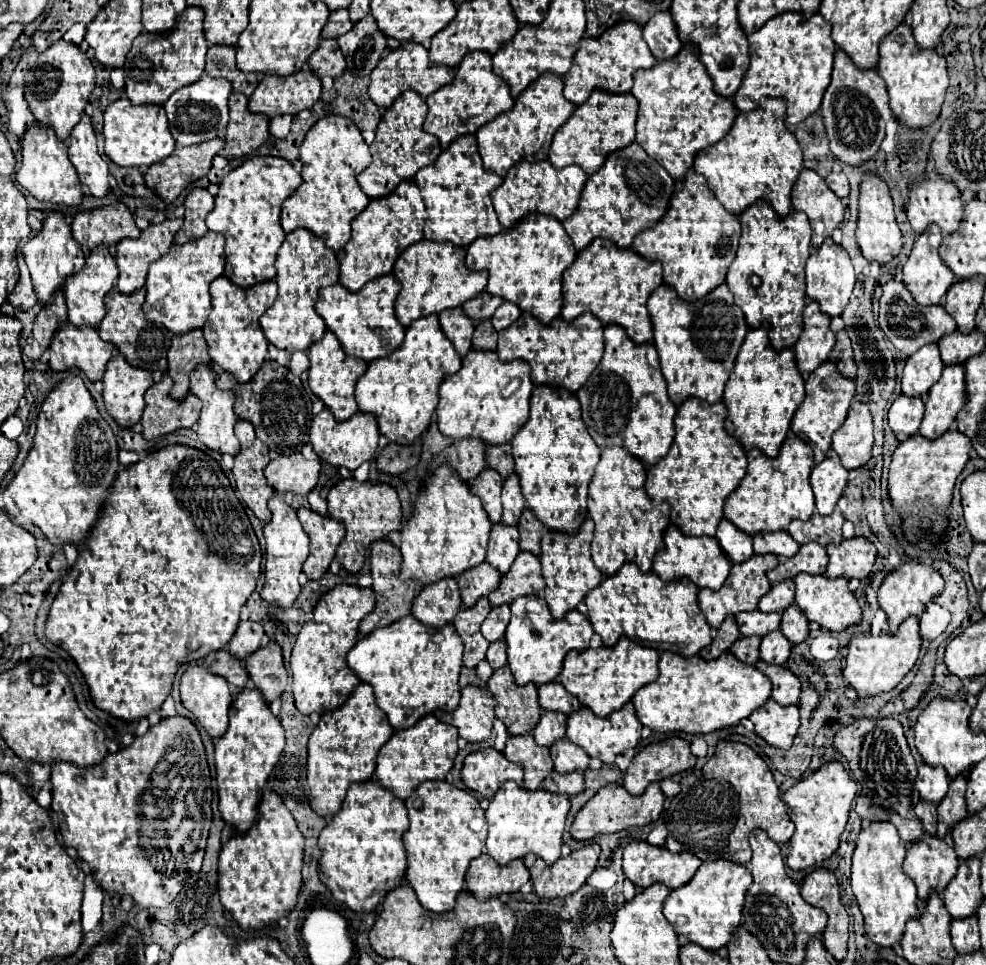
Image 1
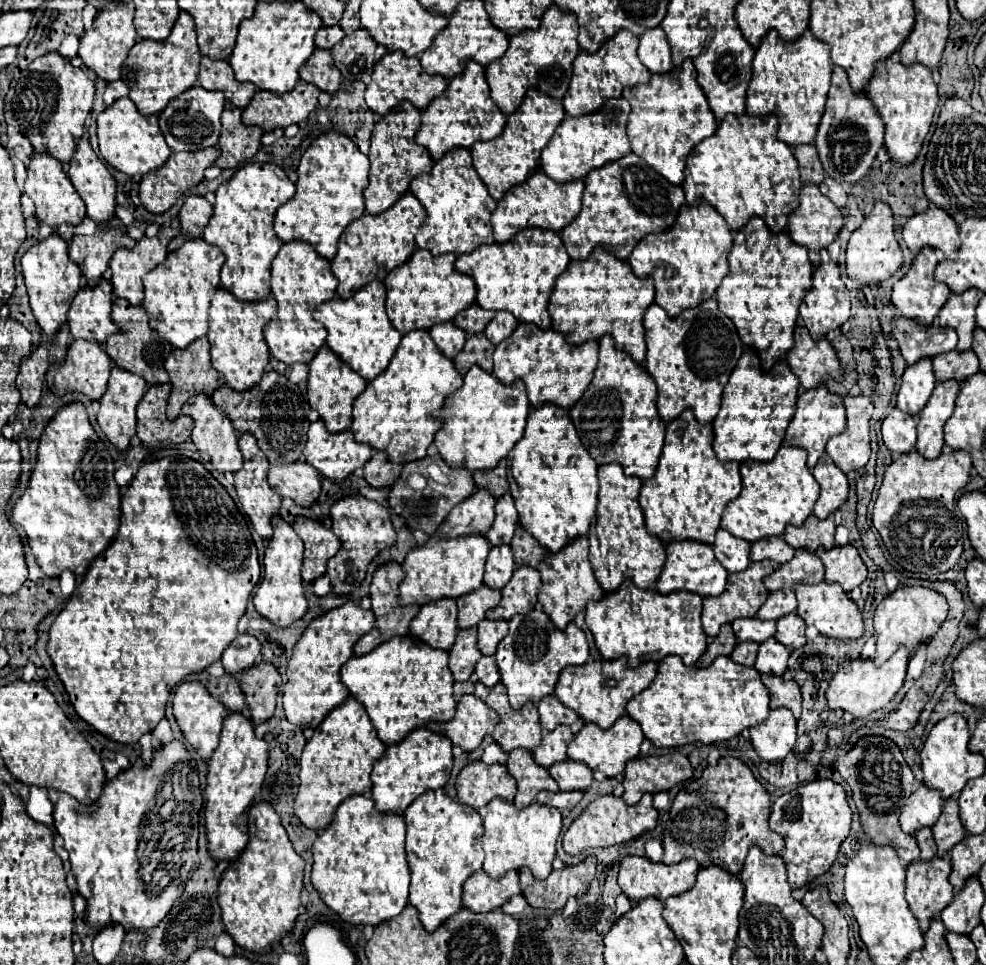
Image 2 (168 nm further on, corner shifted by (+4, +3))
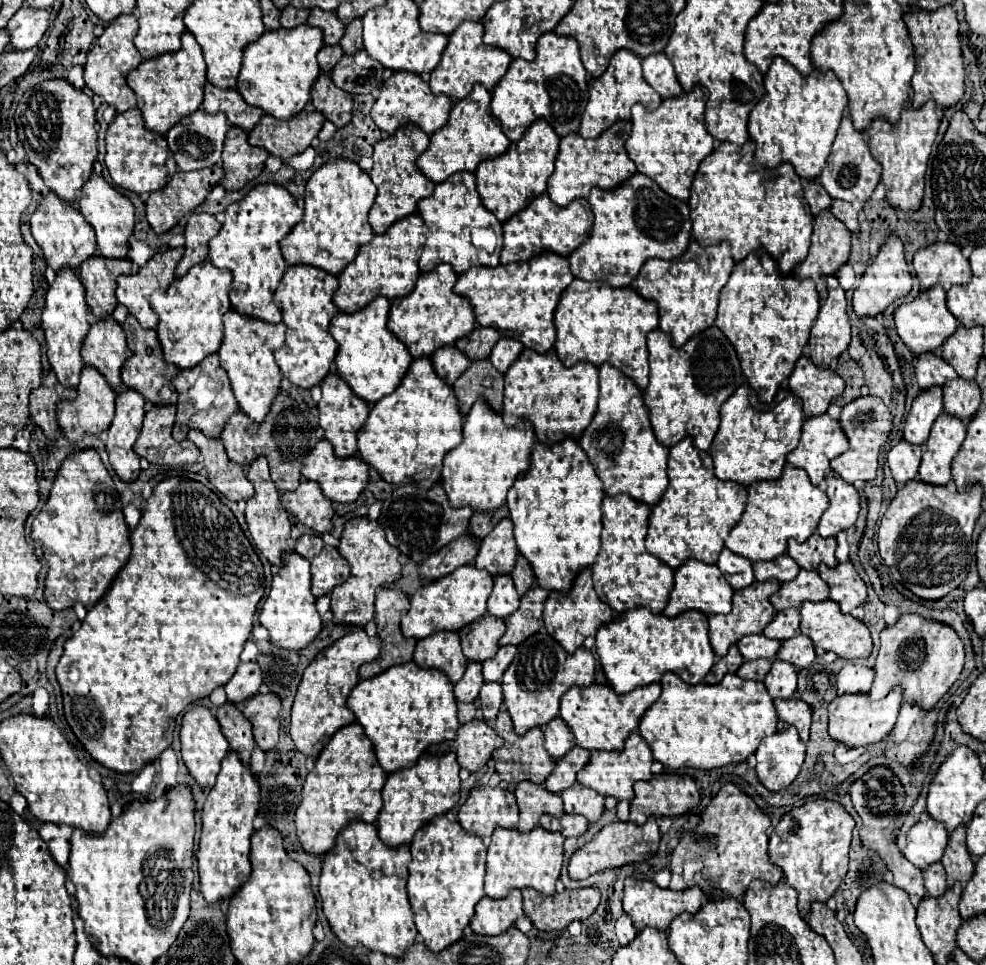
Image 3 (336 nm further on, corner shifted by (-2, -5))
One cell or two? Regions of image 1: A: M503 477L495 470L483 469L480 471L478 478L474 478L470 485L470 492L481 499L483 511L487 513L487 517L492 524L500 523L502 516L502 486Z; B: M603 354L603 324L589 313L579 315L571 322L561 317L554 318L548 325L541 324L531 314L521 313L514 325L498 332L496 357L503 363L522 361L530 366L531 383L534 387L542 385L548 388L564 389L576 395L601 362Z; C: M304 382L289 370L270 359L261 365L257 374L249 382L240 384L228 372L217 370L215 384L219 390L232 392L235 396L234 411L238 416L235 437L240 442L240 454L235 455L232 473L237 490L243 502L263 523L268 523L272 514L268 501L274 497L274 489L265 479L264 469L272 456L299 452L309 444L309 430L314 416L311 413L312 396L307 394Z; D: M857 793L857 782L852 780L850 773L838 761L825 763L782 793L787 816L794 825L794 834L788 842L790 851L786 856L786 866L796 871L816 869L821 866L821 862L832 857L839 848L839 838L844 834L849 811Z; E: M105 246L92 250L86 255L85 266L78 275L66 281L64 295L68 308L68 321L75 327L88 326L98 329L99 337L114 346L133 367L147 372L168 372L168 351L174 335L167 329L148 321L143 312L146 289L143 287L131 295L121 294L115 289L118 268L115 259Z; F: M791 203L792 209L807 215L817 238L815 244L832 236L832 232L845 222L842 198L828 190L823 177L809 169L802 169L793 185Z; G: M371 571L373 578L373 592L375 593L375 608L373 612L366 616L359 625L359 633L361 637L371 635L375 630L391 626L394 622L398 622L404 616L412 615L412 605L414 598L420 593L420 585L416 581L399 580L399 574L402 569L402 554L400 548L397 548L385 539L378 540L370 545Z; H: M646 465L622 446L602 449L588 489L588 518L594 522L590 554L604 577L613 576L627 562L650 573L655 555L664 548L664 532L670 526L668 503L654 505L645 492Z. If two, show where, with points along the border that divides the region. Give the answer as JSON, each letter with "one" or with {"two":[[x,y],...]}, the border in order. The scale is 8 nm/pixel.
{"A":"one","B":"one","C":{"two":[[238,419],[246,420],[253,427],[255,436],[269,450],[271,456]]},"D":"one","E":{"two":[[114,287],[104,298],[105,313],[97,325],[98,328]]},"F":"one","G":"one","H":"one"}

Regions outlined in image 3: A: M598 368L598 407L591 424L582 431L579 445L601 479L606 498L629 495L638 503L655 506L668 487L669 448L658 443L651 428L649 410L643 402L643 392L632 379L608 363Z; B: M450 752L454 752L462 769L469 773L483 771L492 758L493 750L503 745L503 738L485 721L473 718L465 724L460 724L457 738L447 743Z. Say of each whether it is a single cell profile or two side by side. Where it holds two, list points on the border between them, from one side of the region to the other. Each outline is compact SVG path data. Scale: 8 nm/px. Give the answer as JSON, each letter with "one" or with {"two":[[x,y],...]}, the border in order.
{"A":"one","B":"one"}

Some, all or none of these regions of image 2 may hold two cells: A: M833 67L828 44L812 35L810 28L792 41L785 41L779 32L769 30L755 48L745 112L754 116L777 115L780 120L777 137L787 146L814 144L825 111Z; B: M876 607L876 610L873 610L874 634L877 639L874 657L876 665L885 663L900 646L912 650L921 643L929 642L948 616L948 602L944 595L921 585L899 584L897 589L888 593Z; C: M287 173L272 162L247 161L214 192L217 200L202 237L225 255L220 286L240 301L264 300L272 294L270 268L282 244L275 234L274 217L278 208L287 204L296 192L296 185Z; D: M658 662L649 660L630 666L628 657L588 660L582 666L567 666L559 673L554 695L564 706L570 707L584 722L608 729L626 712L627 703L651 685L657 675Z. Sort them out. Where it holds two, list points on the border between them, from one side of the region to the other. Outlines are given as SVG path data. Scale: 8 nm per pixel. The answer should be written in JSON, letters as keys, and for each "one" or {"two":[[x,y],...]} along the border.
{"A":"one","B":"one","C":"one","D":"one"}

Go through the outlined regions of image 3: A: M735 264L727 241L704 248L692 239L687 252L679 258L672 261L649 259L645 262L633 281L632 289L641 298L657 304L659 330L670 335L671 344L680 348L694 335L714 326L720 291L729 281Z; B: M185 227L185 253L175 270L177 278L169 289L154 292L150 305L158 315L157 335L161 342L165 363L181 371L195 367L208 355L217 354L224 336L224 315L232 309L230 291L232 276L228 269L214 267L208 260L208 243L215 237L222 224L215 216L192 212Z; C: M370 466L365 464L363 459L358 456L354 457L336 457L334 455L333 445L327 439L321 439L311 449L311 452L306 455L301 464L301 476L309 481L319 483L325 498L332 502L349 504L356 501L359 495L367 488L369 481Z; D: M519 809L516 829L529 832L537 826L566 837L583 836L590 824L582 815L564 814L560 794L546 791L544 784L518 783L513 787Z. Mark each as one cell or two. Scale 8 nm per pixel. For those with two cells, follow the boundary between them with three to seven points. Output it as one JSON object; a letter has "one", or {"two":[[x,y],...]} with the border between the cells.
{"A":"one","B":{"two":[[207,260],[205,259],[195,264],[185,274],[177,277]]},"C":"one","D":{"two":[[563,813],[559,818],[553,817],[550,814],[543,814],[539,818],[539,825]]}}

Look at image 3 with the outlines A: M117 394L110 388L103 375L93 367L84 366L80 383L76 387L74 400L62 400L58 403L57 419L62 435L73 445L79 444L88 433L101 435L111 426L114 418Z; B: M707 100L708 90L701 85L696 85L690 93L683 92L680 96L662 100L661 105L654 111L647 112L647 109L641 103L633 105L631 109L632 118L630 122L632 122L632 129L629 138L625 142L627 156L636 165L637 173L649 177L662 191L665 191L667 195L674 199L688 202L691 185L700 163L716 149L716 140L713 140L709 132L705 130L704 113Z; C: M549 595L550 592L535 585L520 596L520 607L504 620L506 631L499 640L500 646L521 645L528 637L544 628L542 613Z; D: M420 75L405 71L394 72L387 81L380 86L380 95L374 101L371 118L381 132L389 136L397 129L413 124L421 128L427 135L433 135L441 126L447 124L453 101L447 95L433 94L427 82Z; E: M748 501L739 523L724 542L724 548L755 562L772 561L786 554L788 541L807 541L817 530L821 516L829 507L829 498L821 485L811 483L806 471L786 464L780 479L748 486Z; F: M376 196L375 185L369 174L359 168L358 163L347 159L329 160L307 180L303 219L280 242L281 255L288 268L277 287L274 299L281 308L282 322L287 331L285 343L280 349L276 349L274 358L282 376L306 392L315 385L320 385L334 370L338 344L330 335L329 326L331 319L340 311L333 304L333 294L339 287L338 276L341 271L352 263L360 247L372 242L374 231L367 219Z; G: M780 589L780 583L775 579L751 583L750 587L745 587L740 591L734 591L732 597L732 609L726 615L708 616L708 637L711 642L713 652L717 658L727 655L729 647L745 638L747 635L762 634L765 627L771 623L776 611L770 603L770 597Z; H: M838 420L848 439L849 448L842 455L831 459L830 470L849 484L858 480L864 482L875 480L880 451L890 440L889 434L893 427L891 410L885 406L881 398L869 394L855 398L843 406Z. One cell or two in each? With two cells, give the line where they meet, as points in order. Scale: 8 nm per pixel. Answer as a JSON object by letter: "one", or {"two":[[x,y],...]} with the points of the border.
{"A":"one","B":"one","C":"one","D":"one","E":"one","F":{"two":[[288,266],[309,264],[337,276]]},"G":"one","H":"one"}

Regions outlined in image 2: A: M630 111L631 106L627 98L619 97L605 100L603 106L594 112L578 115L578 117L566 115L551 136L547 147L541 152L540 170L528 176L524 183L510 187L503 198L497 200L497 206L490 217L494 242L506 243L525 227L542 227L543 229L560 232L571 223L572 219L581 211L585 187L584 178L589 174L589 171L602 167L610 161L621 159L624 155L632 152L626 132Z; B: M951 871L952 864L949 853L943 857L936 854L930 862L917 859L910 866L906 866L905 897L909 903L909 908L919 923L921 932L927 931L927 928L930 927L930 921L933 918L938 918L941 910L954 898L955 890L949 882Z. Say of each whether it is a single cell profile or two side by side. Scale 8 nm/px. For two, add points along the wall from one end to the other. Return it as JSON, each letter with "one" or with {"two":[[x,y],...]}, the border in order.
{"A":{"two":[[540,170],[557,182],[564,182],[575,178],[583,180]]},"B":"one"}

